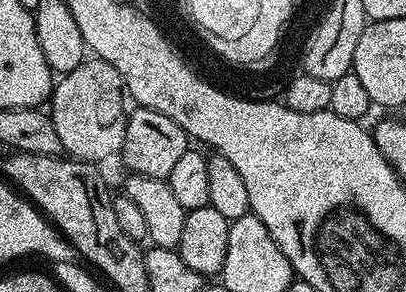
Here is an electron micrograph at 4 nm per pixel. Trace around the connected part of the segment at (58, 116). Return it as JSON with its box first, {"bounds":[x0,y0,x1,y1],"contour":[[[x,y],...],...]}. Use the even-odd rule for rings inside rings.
{"bounds":[49,56,125,164],"contour":[[[93,56],[84,59],[74,70],[64,73],[55,83],[53,92],[49,97],[49,115],[55,124],[55,132],[59,135],[62,151],[76,161],[84,161],[90,164],[105,160],[120,153],[125,135],[125,89],[121,83],[119,72],[107,64],[106,61]]]}

